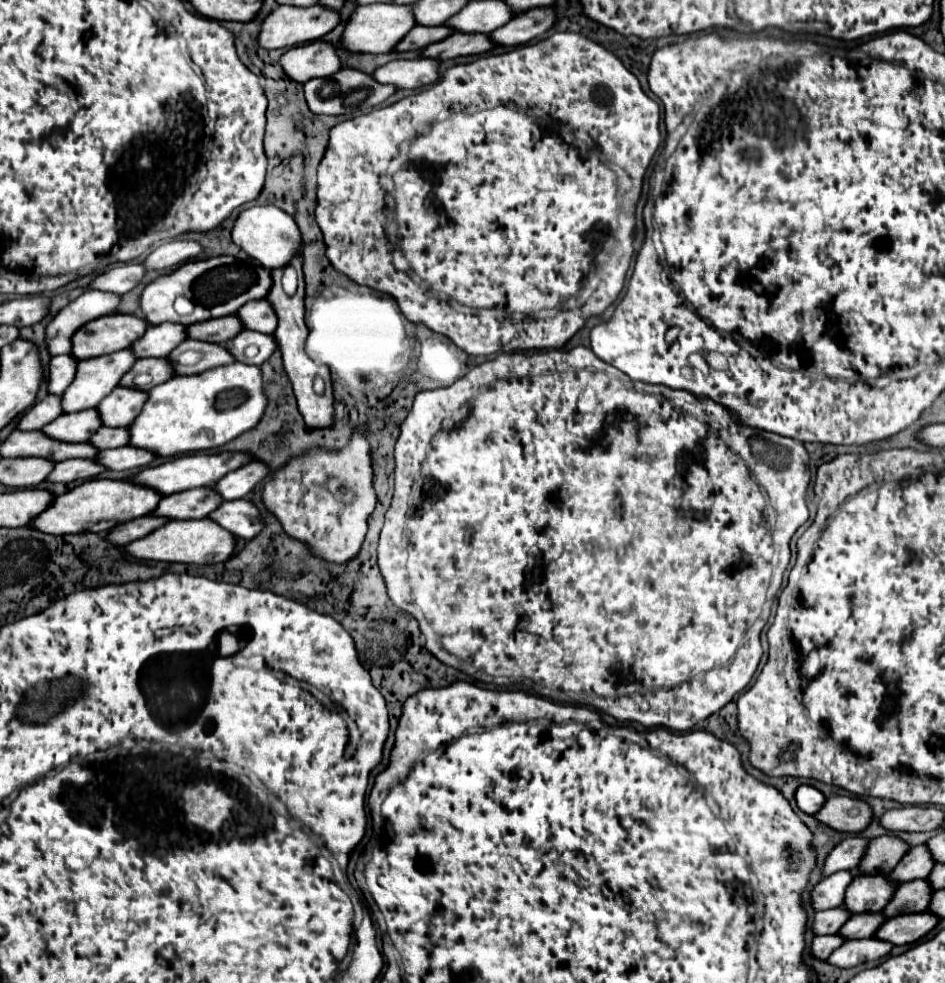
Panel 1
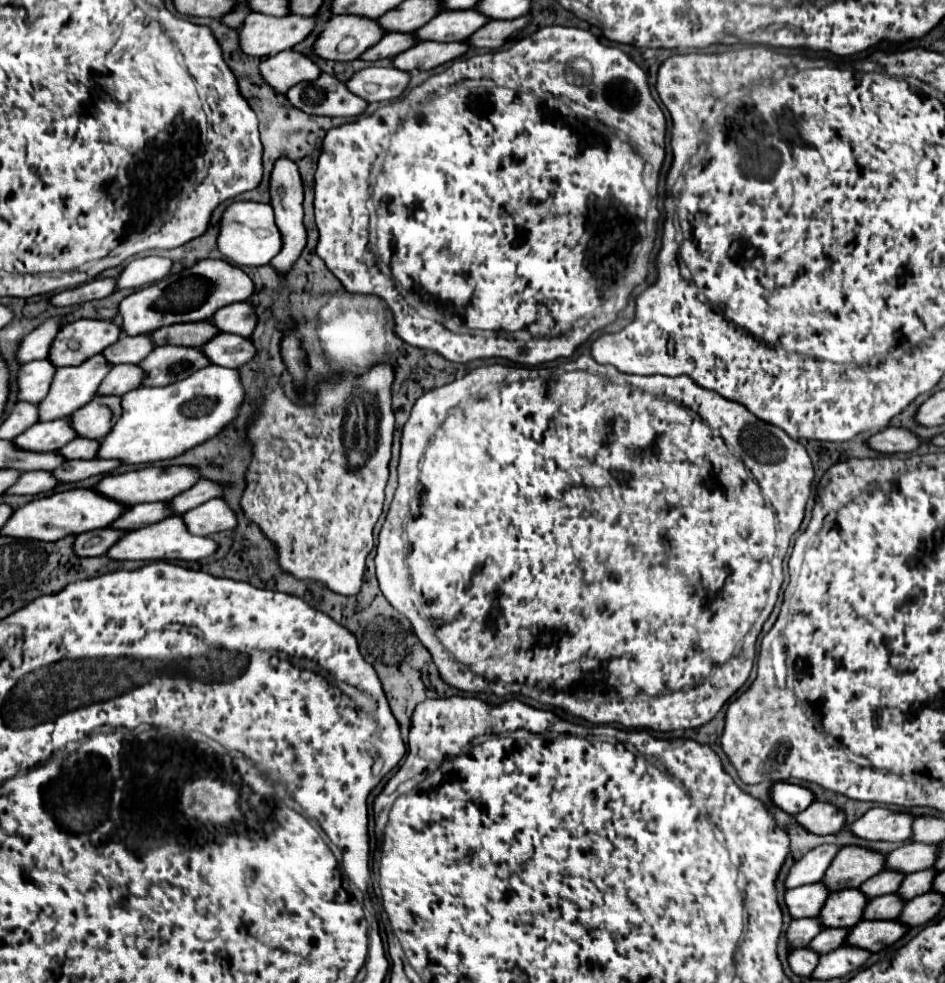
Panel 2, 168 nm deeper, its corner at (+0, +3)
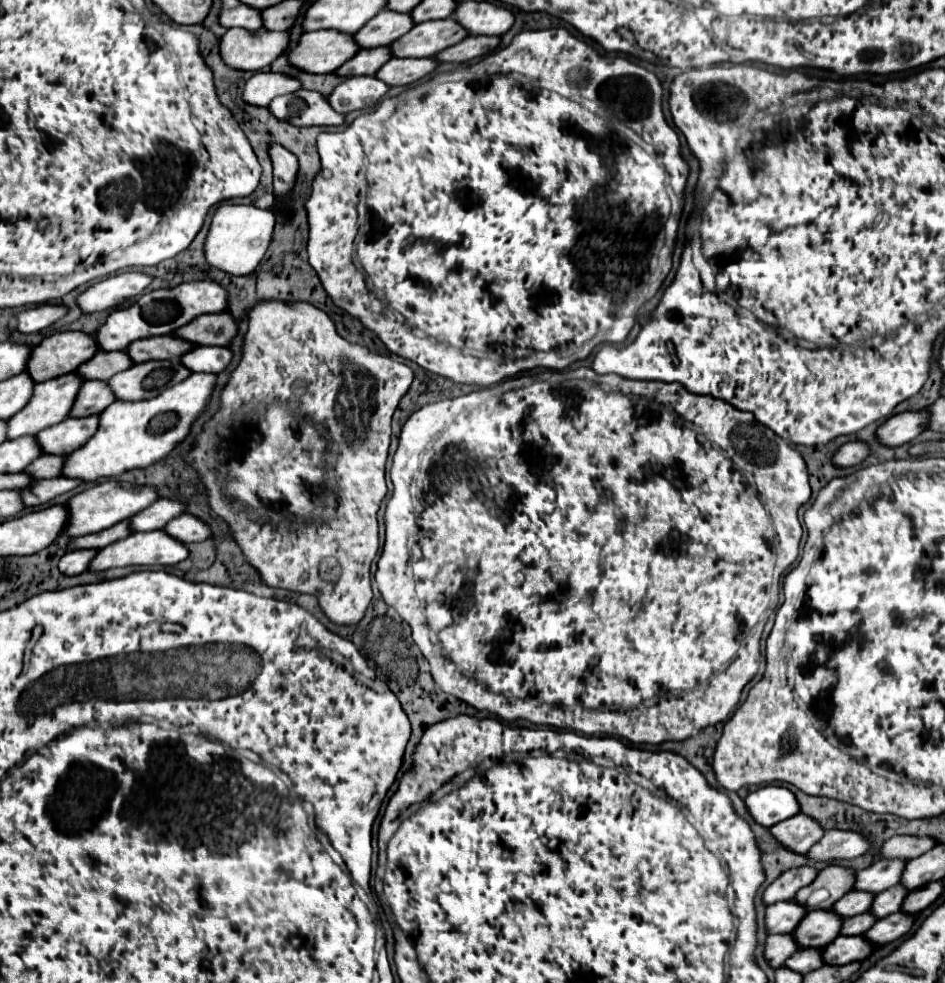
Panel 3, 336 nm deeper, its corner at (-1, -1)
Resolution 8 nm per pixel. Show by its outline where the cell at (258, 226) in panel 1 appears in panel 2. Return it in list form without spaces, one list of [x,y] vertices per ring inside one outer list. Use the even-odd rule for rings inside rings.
[[[235,201],[231,203],[221,217],[217,247],[225,261],[241,267],[259,267],[267,265],[281,251],[281,233],[273,219],[273,207],[269,203],[255,201]]]

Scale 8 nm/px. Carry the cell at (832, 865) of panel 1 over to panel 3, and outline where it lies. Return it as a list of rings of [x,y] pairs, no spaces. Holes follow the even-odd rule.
[[[810,865],[804,867],[794,867],[784,871],[772,885],[766,887],[764,891],[764,901],[766,905],[772,905],[776,901],[786,901],[786,899],[794,899],[796,893],[806,887],[810,881],[814,881],[814,877],[818,875],[818,871]]]

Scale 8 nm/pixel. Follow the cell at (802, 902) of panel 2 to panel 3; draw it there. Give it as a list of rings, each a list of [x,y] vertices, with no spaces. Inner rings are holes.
[[[794,899],[770,905],[766,909],[768,933],[792,933],[798,927],[798,923],[806,917],[806,913],[808,909],[796,903]]]

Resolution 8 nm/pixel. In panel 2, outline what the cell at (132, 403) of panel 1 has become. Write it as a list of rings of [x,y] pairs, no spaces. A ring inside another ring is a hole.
[[[93,397],[89,405],[83,405],[69,417],[77,429],[77,437],[101,441],[113,427],[113,419],[119,417],[119,397]]]

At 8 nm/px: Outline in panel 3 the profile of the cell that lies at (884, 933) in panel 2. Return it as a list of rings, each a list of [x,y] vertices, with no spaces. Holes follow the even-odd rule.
[[[840,935],[824,949],[824,963],[844,965],[846,961],[864,961],[874,949],[876,945],[862,935]]]

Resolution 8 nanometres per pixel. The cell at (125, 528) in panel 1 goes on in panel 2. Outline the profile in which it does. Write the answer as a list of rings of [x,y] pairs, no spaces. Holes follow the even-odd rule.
[[[111,527],[81,533],[81,535],[75,537],[73,553],[77,553],[77,557],[97,557],[97,555],[105,555],[107,549],[111,545],[115,545],[121,535],[125,535],[125,531],[117,531],[117,529],[111,529]]]

